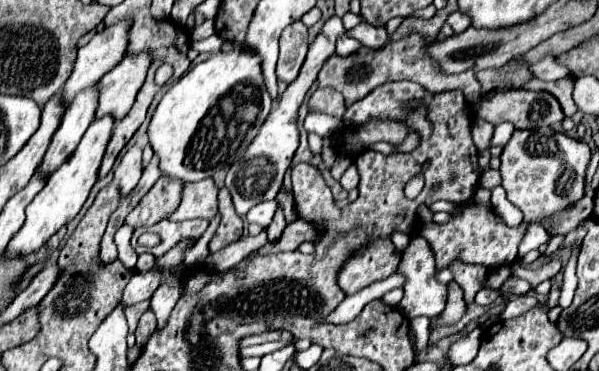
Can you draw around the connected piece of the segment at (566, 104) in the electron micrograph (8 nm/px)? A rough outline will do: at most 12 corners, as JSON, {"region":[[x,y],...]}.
{"region":[[527,81],[521,89],[547,91],[559,101],[565,117],[577,111],[573,81]]}

